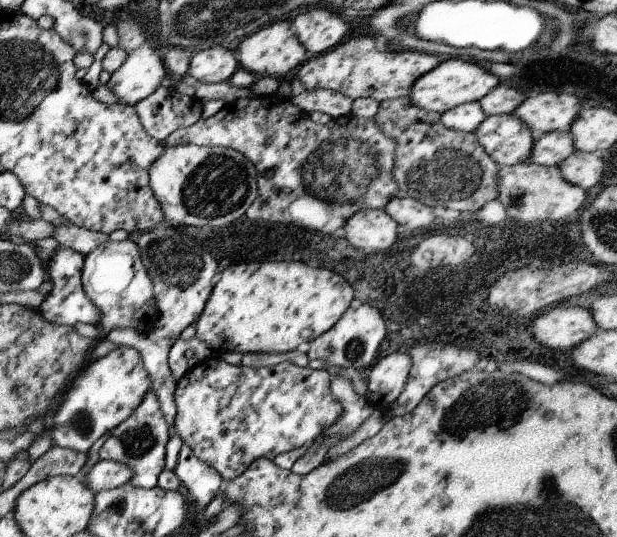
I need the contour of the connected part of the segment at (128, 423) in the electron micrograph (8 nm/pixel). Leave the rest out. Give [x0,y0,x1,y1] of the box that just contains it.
[98,391,168,489]

